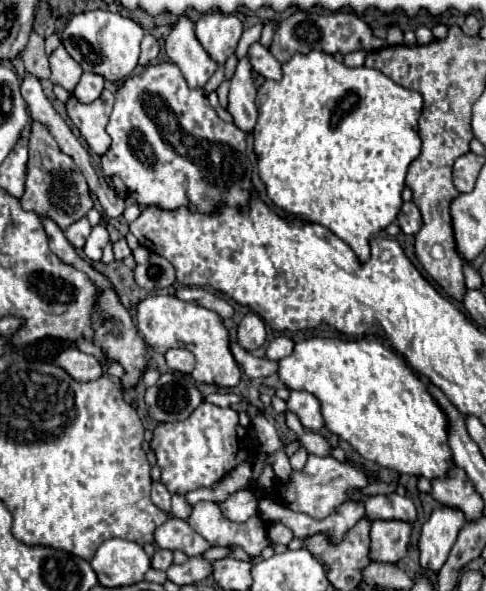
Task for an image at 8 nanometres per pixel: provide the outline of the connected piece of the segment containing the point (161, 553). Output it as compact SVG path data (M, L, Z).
M157 548L155 556L151 558L151 566L165 572L171 564L173 564L173 552L171 552L171 550L161 550L161 548Z

